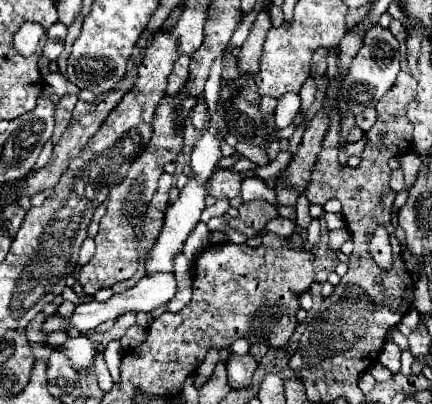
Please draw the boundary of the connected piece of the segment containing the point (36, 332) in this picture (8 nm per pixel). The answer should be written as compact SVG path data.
M38 313L24 329L24 333L28 335L28 341L30 343L36 343L36 341L46 341L46 335L42 333L42 323L44 323L46 315L44 313Z

